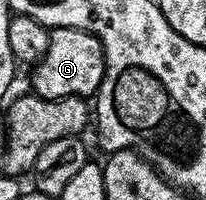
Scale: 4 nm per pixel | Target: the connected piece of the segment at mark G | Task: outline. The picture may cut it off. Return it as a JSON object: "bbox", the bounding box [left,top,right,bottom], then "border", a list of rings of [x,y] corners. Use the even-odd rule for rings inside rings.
{"bbox":[30,28,105,98],"border":[[[57,28],[51,32],[49,50],[45,50],[42,60],[34,65],[30,91],[41,98],[65,98],[66,96],[94,97],[105,74],[105,58],[101,42],[92,32],[82,32],[80,28]]]}

